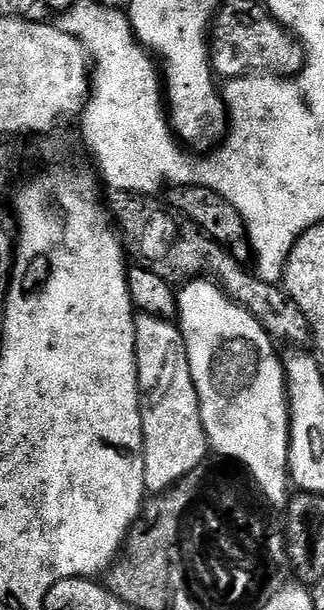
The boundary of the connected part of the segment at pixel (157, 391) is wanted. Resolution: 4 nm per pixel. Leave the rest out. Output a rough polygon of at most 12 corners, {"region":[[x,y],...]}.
{"region":[[141,314],[144,489],[210,455],[175,322]]}

